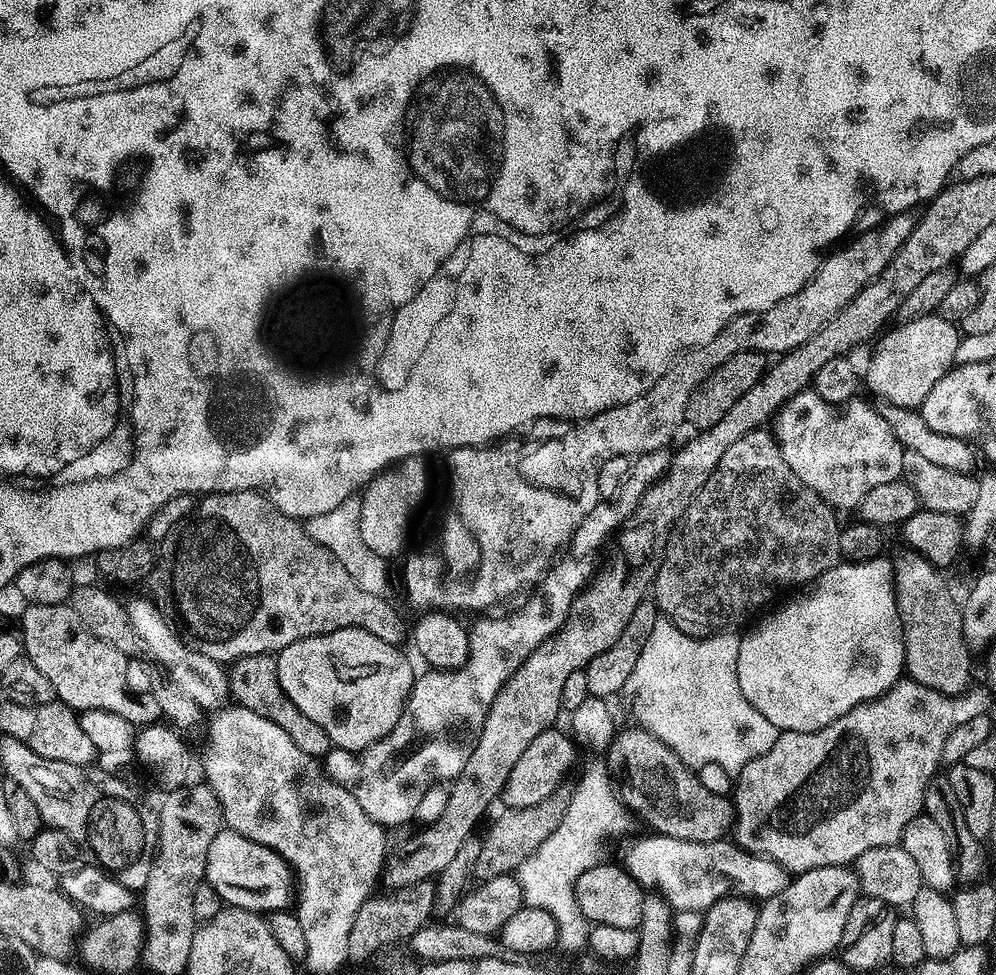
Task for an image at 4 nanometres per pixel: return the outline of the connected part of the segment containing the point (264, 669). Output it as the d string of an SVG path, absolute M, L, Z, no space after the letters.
M271 655L251 656L231 665L230 696L239 707L254 710L254 714L274 722L274 726L281 728L294 741L294 746L302 750L302 754L323 758L334 747L330 734L326 734L326 730L322 730L318 722L310 722L310 718L306 718L306 714L302 714L302 710L298 710L298 706L290 702L290 698L278 682L276 662Z

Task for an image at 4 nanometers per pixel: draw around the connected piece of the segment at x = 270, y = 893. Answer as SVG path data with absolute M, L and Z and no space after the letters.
M227 826L220 829L220 832L214 838L214 842L210 842L210 850L206 854L204 878L227 907L245 908L261 914L271 914L287 909L290 904L290 897L294 892L294 873L278 853L250 838L246 838L242 834L238 834L234 829Z

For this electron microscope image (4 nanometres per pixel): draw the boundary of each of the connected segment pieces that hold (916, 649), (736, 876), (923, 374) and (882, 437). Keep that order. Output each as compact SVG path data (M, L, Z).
M904 550L900 557L895 557L894 567L896 570L896 601L904 631L904 666L907 675L911 679L917 680L922 686L936 690L938 694L964 695L973 683L972 656L974 656L974 652L968 647L964 637L961 605L952 597L952 592L948 589L947 582L944 581L943 574L945 573L925 557L911 550Z
M659 834L647 835L629 846L622 861L623 867L641 888L657 888L664 895L661 896L663 903L677 913L703 914L719 900L727 900L731 896L763 902L786 890L790 879L789 873L772 860L746 852L724 838L703 844Z
M937 314L914 318L905 324L897 323L895 327L889 327L875 341L876 349L868 360L868 384L873 397L889 400L894 406L919 409L938 378L952 371L956 361L954 350L958 350L961 333L953 321Z
M813 390L794 394L774 417L774 434L784 450L786 462L811 488L824 497L833 508L859 509L860 503L870 494L870 490L883 486L886 482L901 479L904 474L904 454L906 449L894 438L894 430L878 414L871 403L853 398L842 404L828 404Z

